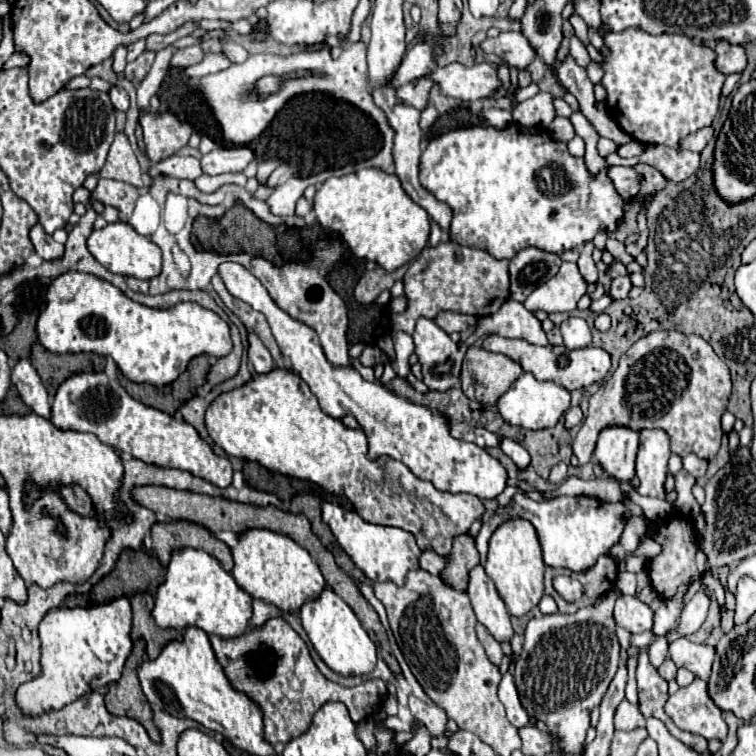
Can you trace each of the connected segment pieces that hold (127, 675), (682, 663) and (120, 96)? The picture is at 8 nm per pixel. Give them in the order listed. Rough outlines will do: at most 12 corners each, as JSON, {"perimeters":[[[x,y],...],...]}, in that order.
{"perimeters":[[[144,641],[134,643],[122,679],[110,685],[106,707],[112,715],[132,717],[160,743],[136,673]],[[682,637],[670,645],[670,659],[708,681],[714,647]],[[122,87],[110,91],[118,111],[128,111],[128,93]]]}

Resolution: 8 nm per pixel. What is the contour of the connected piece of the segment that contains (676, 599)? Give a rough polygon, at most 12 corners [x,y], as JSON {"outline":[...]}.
{"outline":[[690,583],[664,599],[654,613],[652,633],[656,637],[676,627]]}

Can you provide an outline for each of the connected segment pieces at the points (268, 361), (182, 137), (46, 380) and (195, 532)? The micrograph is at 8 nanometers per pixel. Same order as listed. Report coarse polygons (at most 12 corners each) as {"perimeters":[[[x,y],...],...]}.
{"perimeters":[[[248,335],[248,359],[256,375],[270,373],[276,365],[270,351],[256,335]],[[172,113],[140,115],[150,161],[184,147],[188,123]],[[40,343],[32,347],[32,365],[48,395],[62,381],[84,371],[104,371],[96,353],[54,355]],[[156,523],[152,555],[166,567],[178,547],[214,555],[226,571],[230,549],[198,523]]]}

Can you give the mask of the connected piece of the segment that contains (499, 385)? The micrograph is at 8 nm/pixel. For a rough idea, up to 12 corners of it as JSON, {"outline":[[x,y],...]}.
{"outline":[[472,345],[461,389],[494,405],[520,375],[516,361]]}

